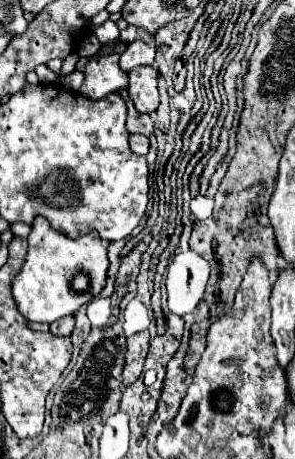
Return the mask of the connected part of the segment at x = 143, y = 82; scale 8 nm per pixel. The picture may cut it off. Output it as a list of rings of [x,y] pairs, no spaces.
[[[138,66],[128,72],[130,88],[128,96],[134,102],[134,108],[142,114],[150,114],[158,108],[158,70],[152,66]]]

